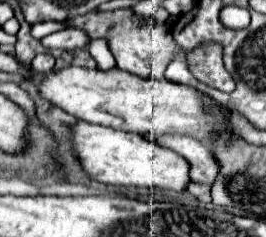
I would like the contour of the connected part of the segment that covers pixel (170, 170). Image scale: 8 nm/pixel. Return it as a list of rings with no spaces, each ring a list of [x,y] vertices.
[[[80,121],[78,125],[72,127],[72,139],[74,139],[74,151],[82,161],[86,173],[100,183],[170,189],[170,191],[184,191],[186,185],[190,183],[190,163],[176,151],[154,145],[146,137]]]

